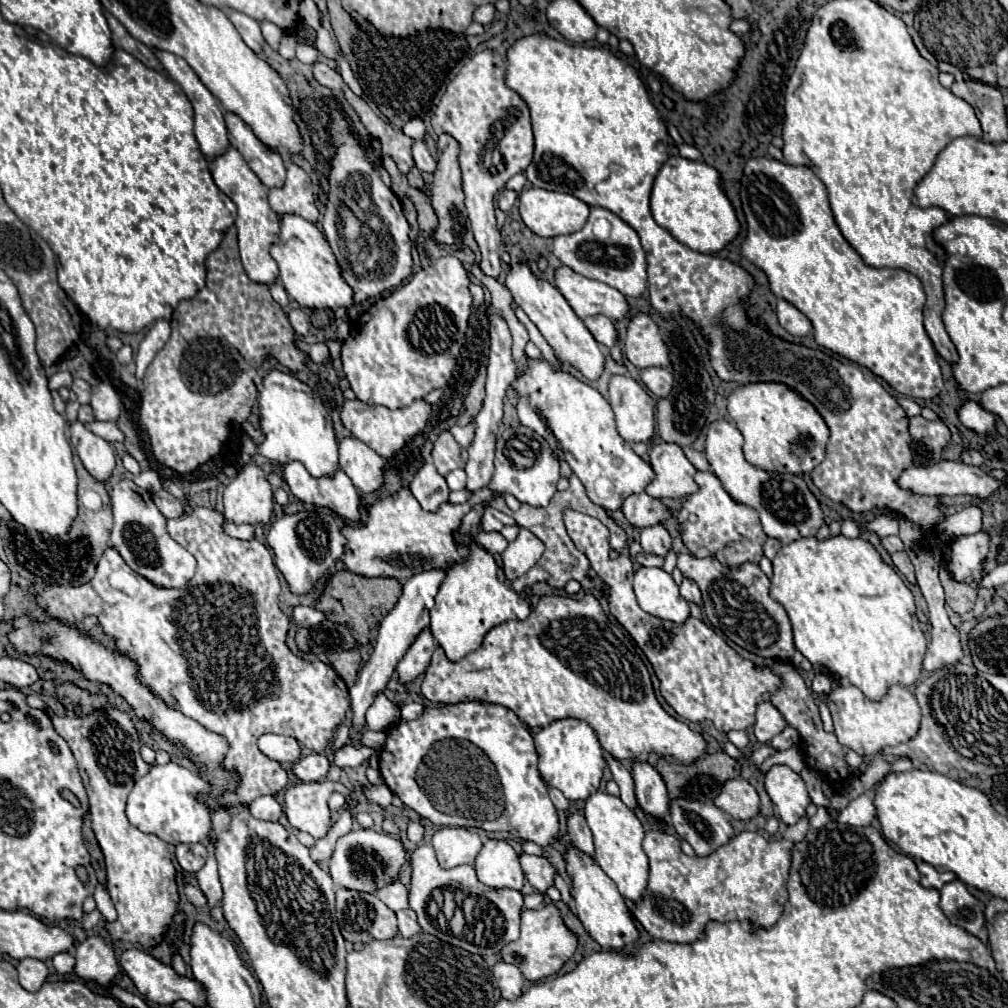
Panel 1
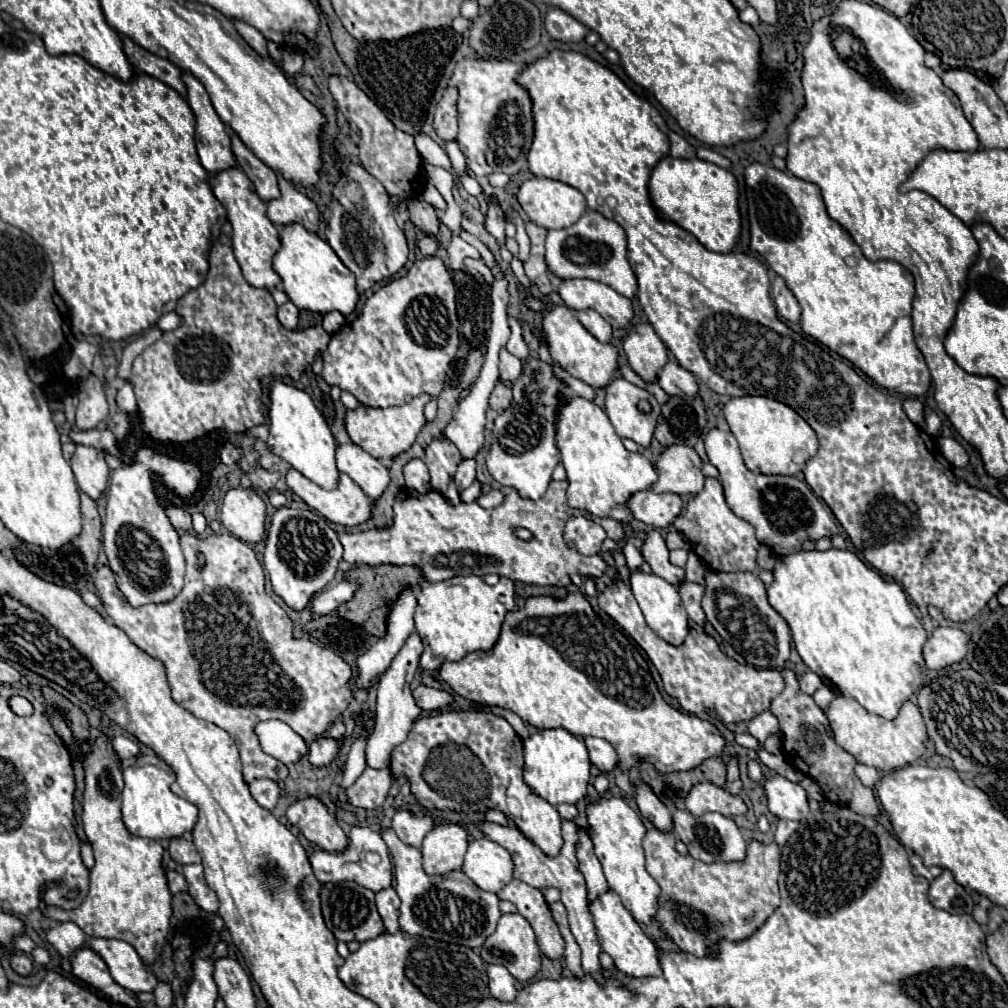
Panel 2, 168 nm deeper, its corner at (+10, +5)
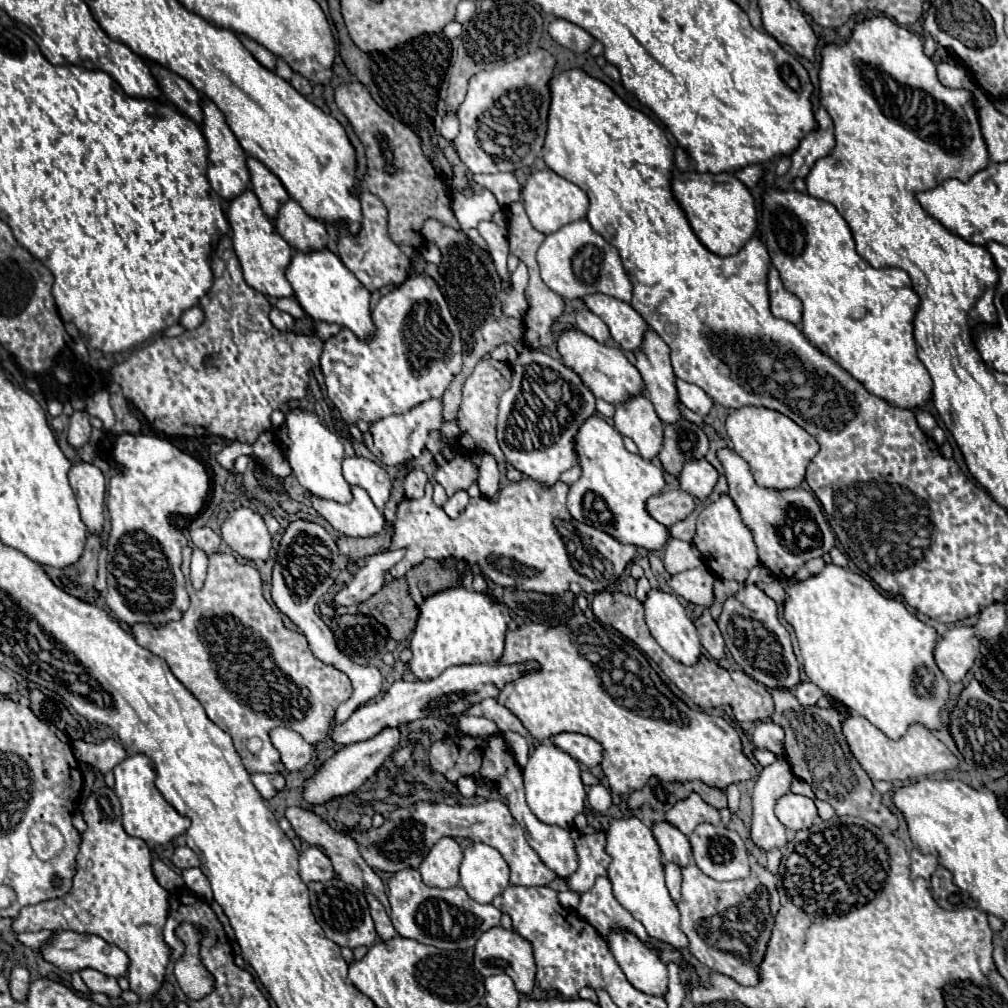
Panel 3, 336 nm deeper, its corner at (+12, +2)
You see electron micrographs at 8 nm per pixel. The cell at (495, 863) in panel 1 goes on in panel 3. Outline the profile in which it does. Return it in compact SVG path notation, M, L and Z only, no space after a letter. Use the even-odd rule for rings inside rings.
M470 843L464 849L464 861L460 865L460 885L470 893L470 897L478 903L492 903L492 899L506 889L510 877L510 867L500 855L498 849L484 845L484 843Z

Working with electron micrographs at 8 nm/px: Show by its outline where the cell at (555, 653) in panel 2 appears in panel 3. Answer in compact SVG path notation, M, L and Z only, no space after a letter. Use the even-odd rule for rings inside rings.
M584 613L580 615L572 615L570 621L566 623L560 623L556 627L550 627L550 625L544 625L544 623L534 623L534 621L526 621L522 627L518 627L518 631L508 631L506 633L506 649L504 649L504 655L500 657L500 665L516 665L516 663L528 663L528 661L536 661L540 665L540 669L534 669L534 671L526 671L522 673L516 683L506 683L506 687L500 691L500 695L496 697L500 705L508 707L520 721L522 725L530 731L530 735L534 739L550 739L550 737L556 737L558 733L562 731L572 731L572 733L582 733L582 735L588 735L592 739L596 739L598 743L602 743L604 747L604 759L602 759L602 769L604 769L604 775L608 777L608 783L610 783L610 791L614 793L632 793L634 789L642 789L642 785L646 785L646 781L654 775L654 777L660 777L664 781L694 781L694 779L700 779L708 785L714 785L714 787L720 787L720 789L726 789L730 783L744 783L744 781L752 781L758 777L758 771L754 767L754 763L742 753L742 745L740 745L740 737L734 729L720 729L714 719L702 711L692 711L688 709L680 699L676 701L676 697L672 695L672 691L662 683L662 679L658 677L658 673L650 667L648 659L644 657L644 653L640 649L634 647L634 643L630 639L624 639L618 631L606 631L598 621L590 621L584 617Z

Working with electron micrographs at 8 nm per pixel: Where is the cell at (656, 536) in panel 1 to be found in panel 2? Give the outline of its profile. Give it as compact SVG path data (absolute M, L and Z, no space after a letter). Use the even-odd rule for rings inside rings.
M656 530L646 536L644 546L642 546L642 556L650 564L650 568L652 568L652 572L656 576L664 578L666 582L670 582L674 586L680 586L684 582L686 570L670 564L670 560L668 560L668 548L664 544L664 538Z

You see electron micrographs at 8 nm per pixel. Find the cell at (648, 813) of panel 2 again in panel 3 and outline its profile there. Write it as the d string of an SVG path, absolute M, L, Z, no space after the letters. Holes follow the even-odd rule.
M656 821L652 827L654 839L660 845L664 861L672 861L676 865L690 863L690 843L688 837L668 821Z

